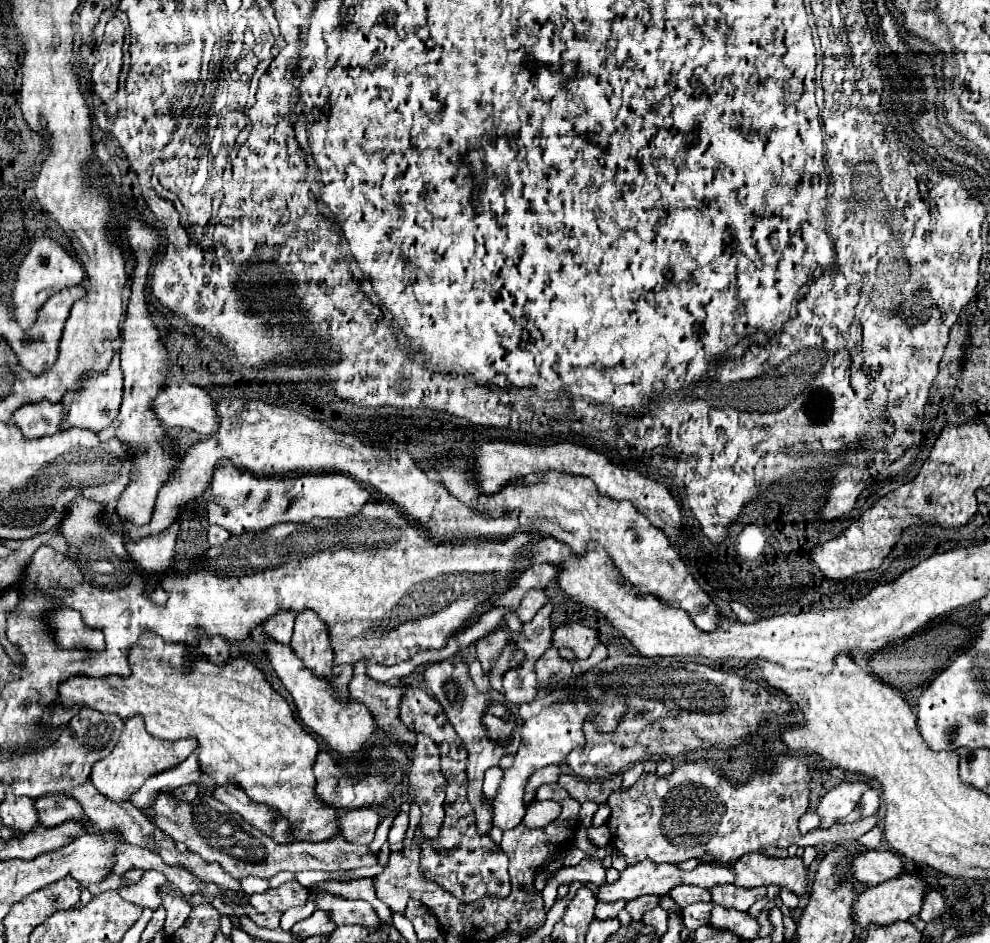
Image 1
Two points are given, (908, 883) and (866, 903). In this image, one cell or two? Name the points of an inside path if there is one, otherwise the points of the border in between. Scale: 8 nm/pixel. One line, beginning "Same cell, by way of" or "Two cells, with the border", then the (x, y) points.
Same cell, by way of (884, 889)

